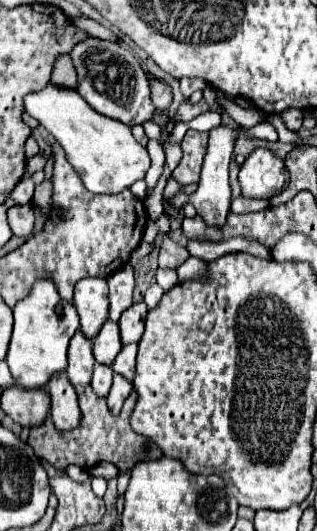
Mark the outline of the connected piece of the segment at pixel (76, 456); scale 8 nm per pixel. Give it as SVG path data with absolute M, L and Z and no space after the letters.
M86 387L80 393L80 409L82 409L82 423L80 423L80 427L76 427L74 431L62 433L62 431L58 431L52 425L50 419L46 419L40 427L34 427L30 431L28 445L34 449L34 453L40 459L46 459L56 469L66 469L72 463L82 467L82 469L92 469L100 461L110 461L120 471L126 471L126 469L132 469L138 461L160 459L162 457L160 447L152 439L134 433L134 429L130 427L130 413L132 413L132 409L136 405L136 399L138 399L138 393L134 389L128 395L120 415L110 415L110 411L106 407L106 399L94 395L94 391L90 391L90 387Z

